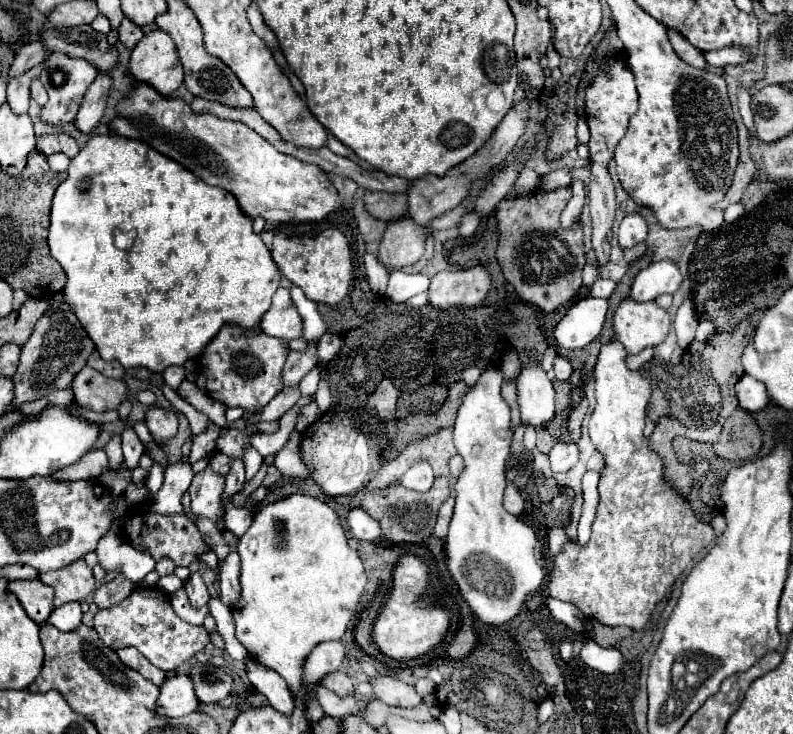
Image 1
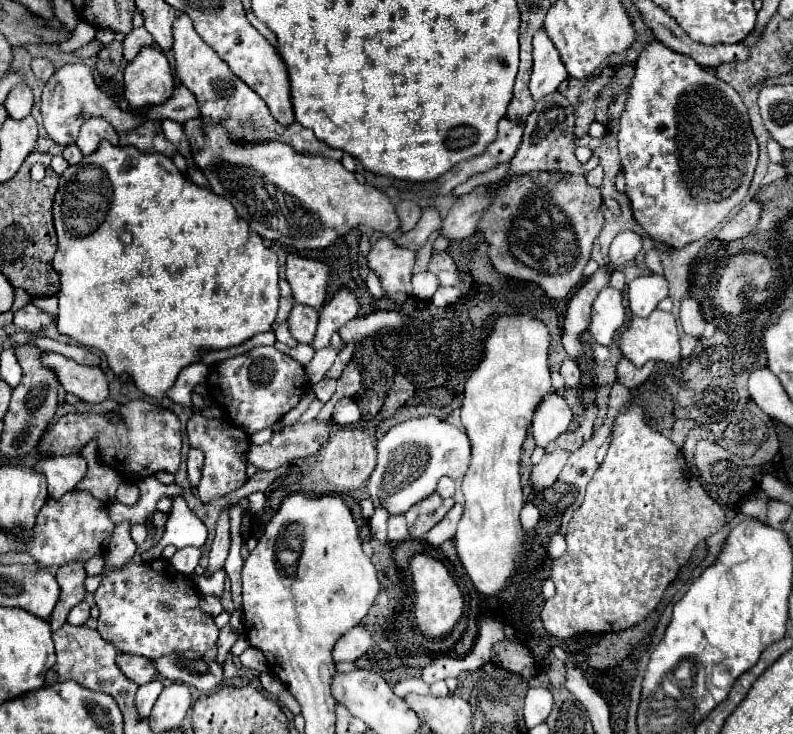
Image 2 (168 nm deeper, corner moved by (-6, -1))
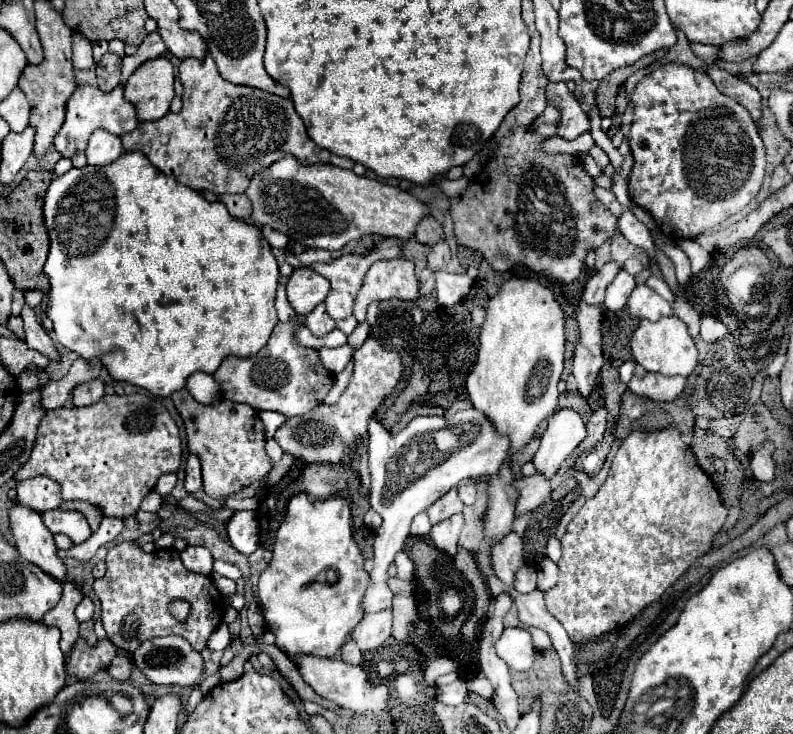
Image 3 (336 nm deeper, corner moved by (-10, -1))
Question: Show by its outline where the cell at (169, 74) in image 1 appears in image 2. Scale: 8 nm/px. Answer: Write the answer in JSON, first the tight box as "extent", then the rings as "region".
{"extent":[124,47,174,107],"region":[[[144,47],[124,69],[124,97],[132,107],[164,103],[174,87],[170,63],[158,47]]]}

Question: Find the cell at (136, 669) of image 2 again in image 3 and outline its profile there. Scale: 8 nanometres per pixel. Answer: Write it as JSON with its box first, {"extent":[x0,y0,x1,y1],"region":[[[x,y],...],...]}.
{"extent":[108,655,134,681],"region":[[[118,655],[118,657],[114,657],[114,661],[110,663],[108,673],[110,673],[114,679],[118,679],[118,681],[126,681],[126,679],[130,679],[130,675],[132,675],[132,667],[134,667],[134,661],[132,661],[130,657]]]}

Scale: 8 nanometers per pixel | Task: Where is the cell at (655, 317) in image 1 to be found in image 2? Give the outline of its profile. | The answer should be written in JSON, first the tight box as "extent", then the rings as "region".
{"extent":[620,309,682,369],"region":[[[656,309],[650,317],[632,317],[628,331],[620,335],[620,349],[624,357],[628,357],[636,367],[642,367],[646,361],[664,361],[674,369],[682,369],[682,355],[680,355],[680,339],[676,317],[672,313]]]}

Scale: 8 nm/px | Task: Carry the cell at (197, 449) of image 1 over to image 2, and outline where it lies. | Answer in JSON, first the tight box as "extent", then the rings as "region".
{"extent":[188,449,204,487],"region":[[[190,449],[190,453],[188,453],[188,481],[192,487],[196,487],[200,481],[202,465],[204,465],[204,453],[200,453],[200,449]]]}

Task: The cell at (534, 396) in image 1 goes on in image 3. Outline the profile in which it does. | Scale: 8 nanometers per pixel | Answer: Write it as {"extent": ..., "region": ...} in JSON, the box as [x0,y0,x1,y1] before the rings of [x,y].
{"extent":[534,409,586,477],"region":[[[560,409],[548,419],[542,443],[534,455],[534,465],[546,477],[554,477],[562,461],[586,437],[586,425],[574,409]]]}

